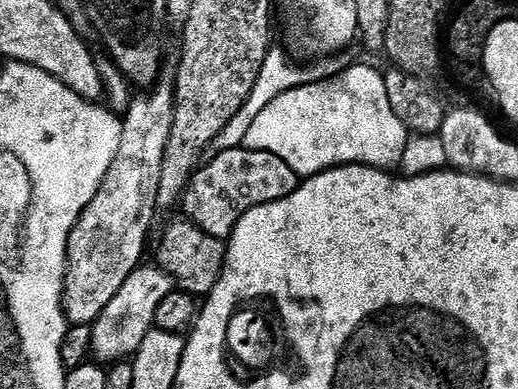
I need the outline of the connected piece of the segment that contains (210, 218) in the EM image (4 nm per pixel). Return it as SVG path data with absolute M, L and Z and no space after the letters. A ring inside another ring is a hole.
M239 147L214 155L210 160L206 168L198 167L193 173L183 195L184 215L220 240L233 235L233 227L247 210L287 198L303 183L287 162L263 150Z

